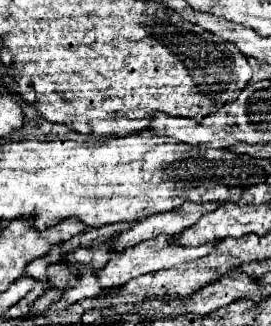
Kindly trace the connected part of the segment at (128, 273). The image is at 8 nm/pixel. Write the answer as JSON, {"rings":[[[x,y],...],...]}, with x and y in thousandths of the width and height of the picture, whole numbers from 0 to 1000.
{"rings":[[[583,721],[568,733],[509,745],[502,758],[472,758],[465,770],[413,782],[413,794],[391,807],[391,819],[354,837],[354,856],[362,856],[369,880],[443,880],[443,874],[472,868],[480,856],[517,850],[531,837],[568,837],[568,831],[620,825],[620,819],[642,819],[642,813],[679,807],[679,801],[708,801],[708,794],[753,788],[753,782],[782,776],[790,758],[797,758],[790,739],[782,745],[753,745],[738,758],[672,758],[672,752],[642,745],[642,721]]]}

